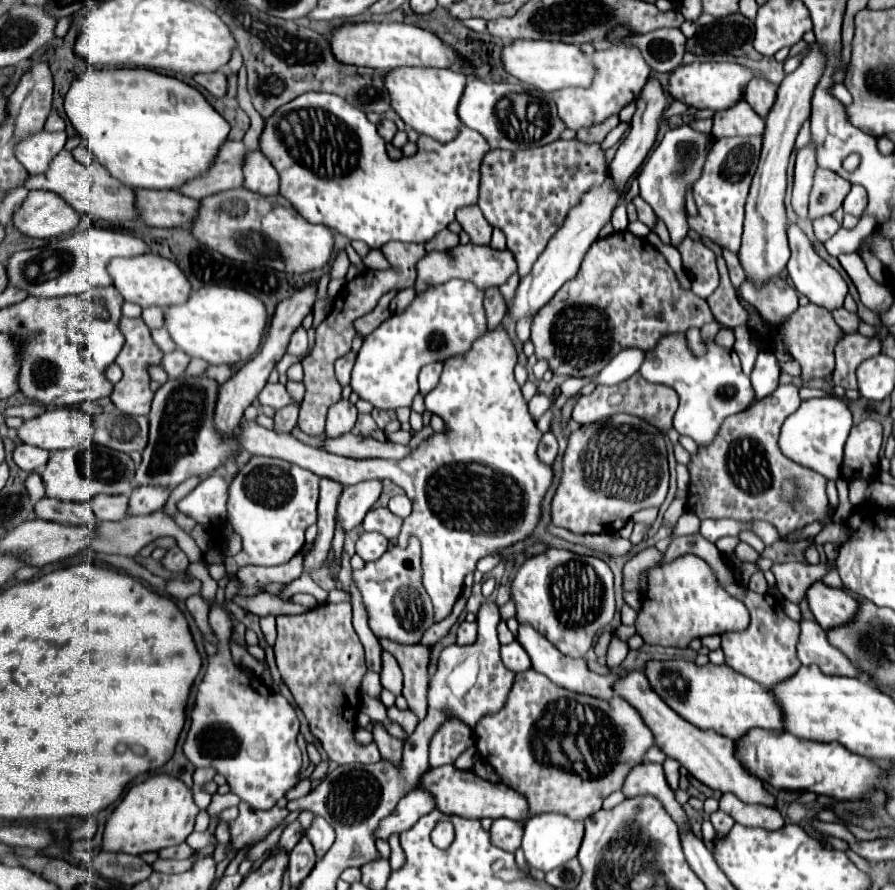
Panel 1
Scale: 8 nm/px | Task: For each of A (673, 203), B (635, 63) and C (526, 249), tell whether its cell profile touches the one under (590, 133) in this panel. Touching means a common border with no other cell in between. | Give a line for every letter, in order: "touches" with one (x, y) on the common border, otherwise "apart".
A: apart
B: touches (597, 124)
C: touches (585, 142)

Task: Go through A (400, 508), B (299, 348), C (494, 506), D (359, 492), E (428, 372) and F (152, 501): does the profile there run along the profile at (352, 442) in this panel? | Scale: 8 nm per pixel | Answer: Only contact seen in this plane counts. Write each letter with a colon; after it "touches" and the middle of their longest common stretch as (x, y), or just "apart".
A: apart
B: apart
C: touches (363, 458)
D: apart
E: apart
F: apart

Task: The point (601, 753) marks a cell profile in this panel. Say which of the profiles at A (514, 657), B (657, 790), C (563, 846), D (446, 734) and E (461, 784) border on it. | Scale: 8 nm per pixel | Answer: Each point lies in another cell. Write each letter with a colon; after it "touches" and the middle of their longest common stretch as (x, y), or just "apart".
A: touches (523, 671)
B: touches (628, 772)
C: touches (558, 812)
D: touches (473, 736)
E: touches (519, 794)

